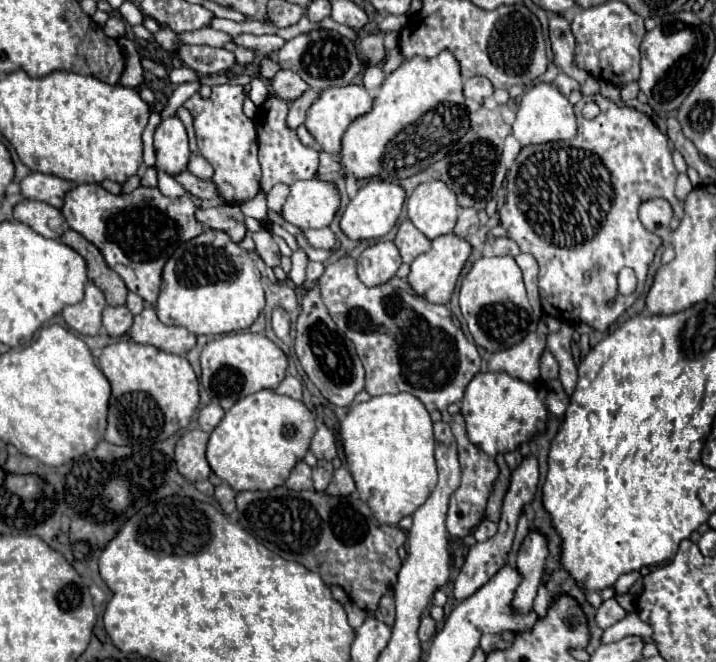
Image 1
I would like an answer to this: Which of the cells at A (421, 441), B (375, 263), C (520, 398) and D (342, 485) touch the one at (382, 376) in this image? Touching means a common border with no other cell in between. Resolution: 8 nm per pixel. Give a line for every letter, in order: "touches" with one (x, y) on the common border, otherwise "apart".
A: touches (408, 393)
B: touches (362, 281)
C: touches (467, 385)
D: apart

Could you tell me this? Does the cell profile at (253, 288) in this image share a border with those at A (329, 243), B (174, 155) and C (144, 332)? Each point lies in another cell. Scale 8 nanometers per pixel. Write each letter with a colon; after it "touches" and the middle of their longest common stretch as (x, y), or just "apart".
A: apart
B: apart
C: touches (171, 325)

